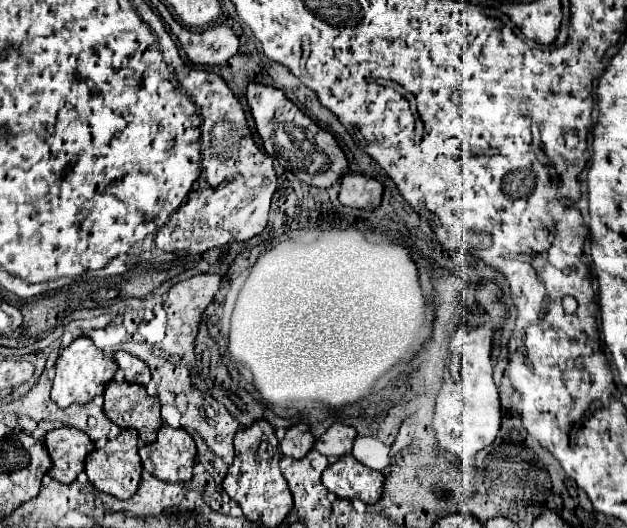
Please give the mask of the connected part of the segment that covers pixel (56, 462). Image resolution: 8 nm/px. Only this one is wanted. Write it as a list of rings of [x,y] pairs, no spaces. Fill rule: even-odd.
[[[61,427],[45,435],[45,447],[53,461],[49,475],[59,483],[73,483],[83,471],[85,457],[95,449],[93,441],[79,429]]]

